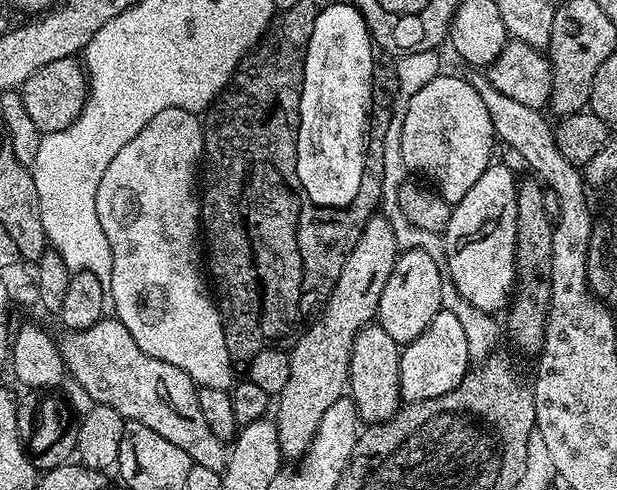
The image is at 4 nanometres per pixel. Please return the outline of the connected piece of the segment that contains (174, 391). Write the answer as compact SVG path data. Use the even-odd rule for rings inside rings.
M103 318L96 326L88 326L88 330L66 332L63 337L60 351L65 371L69 379L80 382L88 390L95 404L112 406L123 420L135 420L148 426L148 430L156 430L160 438L168 438L168 442L180 446L193 463L217 472L225 469L227 445L212 434L212 426L208 426L200 410L199 387L180 366L144 354L136 346L136 338L132 338L129 328L116 318Z

